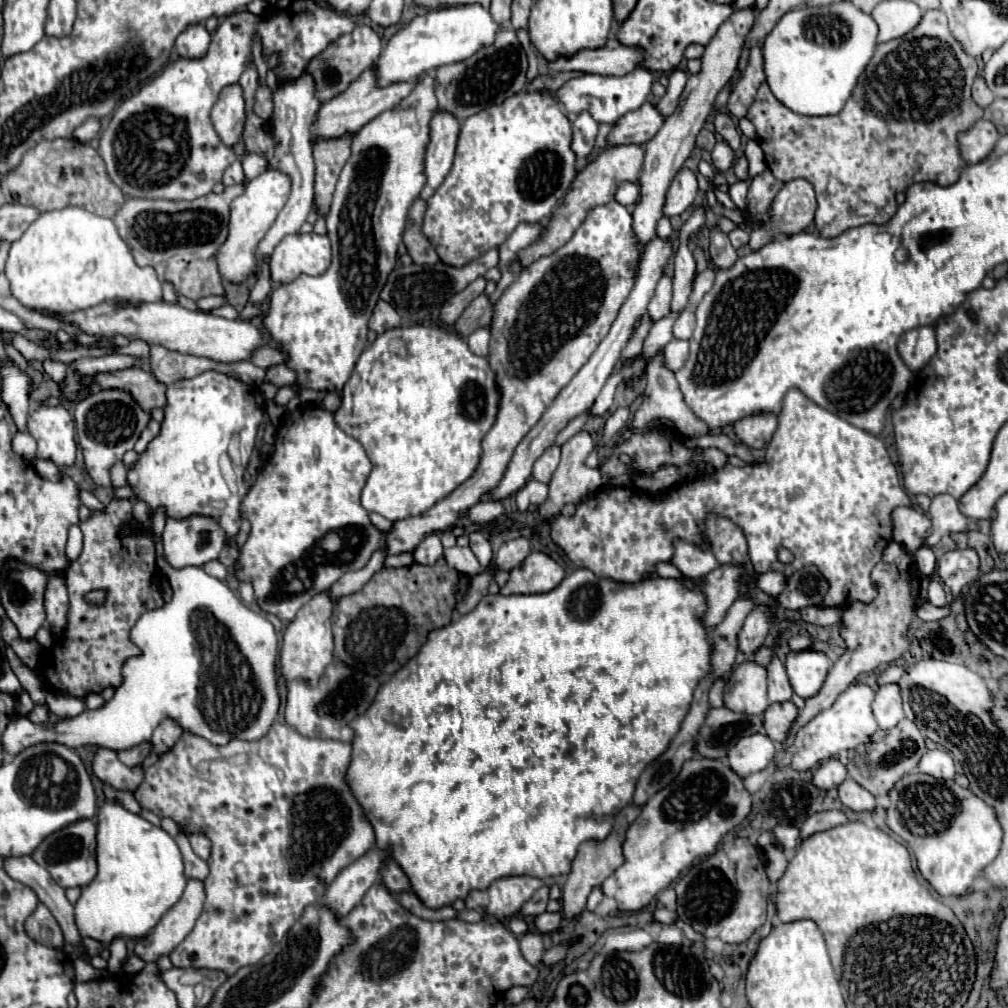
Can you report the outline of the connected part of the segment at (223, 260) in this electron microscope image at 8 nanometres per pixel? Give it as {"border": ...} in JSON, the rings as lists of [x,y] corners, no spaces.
{"border":[[[275,168],[265,170],[257,178],[253,178],[245,192],[233,200],[231,204],[231,222],[229,222],[229,236],[223,244],[223,248],[217,252],[217,262],[219,262],[219,272],[223,280],[227,282],[243,282],[247,276],[255,274],[257,260],[255,260],[255,248],[259,240],[267,234],[267,228],[275,222],[277,214],[285,206],[287,198],[291,192],[291,178]]]}

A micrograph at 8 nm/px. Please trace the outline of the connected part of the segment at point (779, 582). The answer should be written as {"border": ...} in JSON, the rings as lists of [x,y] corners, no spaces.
{"border":[[[775,571],[760,574],[757,579],[759,588],[770,595],[771,598],[777,596],[785,588],[786,582],[785,574]]]}

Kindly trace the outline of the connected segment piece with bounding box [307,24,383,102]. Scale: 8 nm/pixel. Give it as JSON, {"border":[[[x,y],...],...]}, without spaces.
{"border":[[[359,24],[347,36],[339,36],[339,40],[335,40],[335,44],[329,44],[307,66],[307,72],[311,72],[315,76],[315,84],[319,84],[319,100],[327,102],[327,100],[331,100],[331,96],[337,96],[339,92],[343,92],[347,88],[347,84],[351,84],[351,80],[359,78],[361,72],[373,64],[375,56],[379,56],[379,52],[381,52],[381,48],[383,48],[383,40],[379,38],[379,34],[371,26],[365,26],[365,24]]]}

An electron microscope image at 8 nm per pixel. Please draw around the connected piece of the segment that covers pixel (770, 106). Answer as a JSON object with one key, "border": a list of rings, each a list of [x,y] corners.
{"border":[[[927,10],[923,14],[923,20],[919,24],[919,28],[911,30],[907,36],[901,36],[901,38],[895,38],[895,40],[889,40],[889,42],[883,42],[883,44],[877,44],[877,50],[875,50],[875,56],[871,58],[871,64],[865,68],[863,76],[859,78],[851,98],[847,100],[845,108],[835,114],[835,116],[801,116],[801,114],[795,114],[793,110],[789,110],[787,106],[783,106],[779,100],[775,100],[773,92],[769,90],[767,84],[761,84],[759,86],[759,92],[749,108],[749,114],[747,118],[755,124],[755,130],[757,130],[757,142],[759,146],[763,148],[763,154],[765,154],[765,162],[769,168],[773,168],[773,176],[781,182],[787,182],[787,180],[795,180],[795,178],[803,178],[807,182],[813,184],[815,188],[815,194],[817,194],[817,202],[819,202],[819,208],[815,212],[815,228],[821,236],[825,238],[833,238],[833,236],[839,236],[841,232],[849,230],[849,228],[855,228],[855,226],[863,226],[863,224],[885,224],[887,220],[891,220],[891,216],[895,214],[897,210],[897,202],[895,202],[895,194],[899,190],[907,190],[911,184],[915,182],[925,182],[925,180],[931,180],[931,182],[937,182],[941,186],[947,186],[947,184],[953,184],[957,178],[959,178],[959,172],[963,170],[965,166],[965,160],[961,158],[959,154],[959,146],[957,146],[957,132],[961,130],[967,130],[975,120],[983,118],[983,108],[979,108],[973,98],[971,98],[971,84],[977,76],[977,64],[975,64],[975,58],[967,56],[961,48],[961,44],[951,36],[949,28],[947,28],[947,16],[941,12],[941,10]]]}

